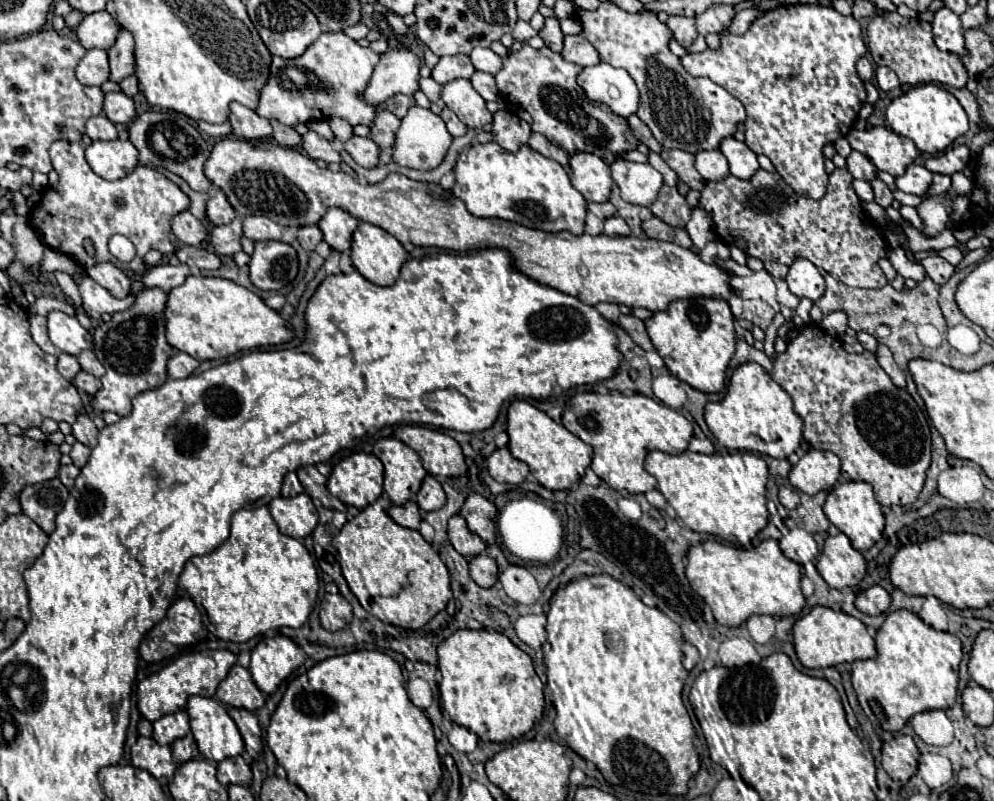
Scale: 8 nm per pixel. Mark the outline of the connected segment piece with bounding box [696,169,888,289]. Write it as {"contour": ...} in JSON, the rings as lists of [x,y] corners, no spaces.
{"contour":[[[758,169],[750,179],[728,175],[716,183],[708,181],[696,207],[712,215],[720,241],[742,249],[748,257],[784,265],[792,265],[794,259],[802,257],[850,287],[876,289],[888,283],[876,265],[886,255],[884,235],[870,227],[870,219],[852,189],[852,175],[846,169],[830,173],[826,195],[820,201],[798,195],[778,173]]]}

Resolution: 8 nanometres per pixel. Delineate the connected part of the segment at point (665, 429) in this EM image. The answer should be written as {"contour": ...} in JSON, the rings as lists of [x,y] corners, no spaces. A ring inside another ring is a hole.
{"contour":[[[578,393],[574,395],[564,413],[562,413],[562,425],[570,431],[576,433],[576,437],[580,437],[584,443],[588,443],[594,449],[592,455],[592,471],[612,489],[622,491],[626,489],[628,493],[646,493],[648,489],[656,487],[654,477],[644,469],[644,457],[648,455],[648,451],[664,451],[670,455],[680,455],[688,449],[688,441],[692,437],[692,423],[678,413],[676,409],[654,401],[652,397],[646,395],[622,395],[622,393],[606,393],[606,395],[598,395],[598,393]]]}

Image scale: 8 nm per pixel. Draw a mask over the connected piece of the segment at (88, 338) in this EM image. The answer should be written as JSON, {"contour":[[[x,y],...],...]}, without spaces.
{"contour":[[[62,311],[48,313],[48,337],[60,351],[68,355],[78,355],[80,351],[92,347],[92,335],[78,323],[76,317]]]}

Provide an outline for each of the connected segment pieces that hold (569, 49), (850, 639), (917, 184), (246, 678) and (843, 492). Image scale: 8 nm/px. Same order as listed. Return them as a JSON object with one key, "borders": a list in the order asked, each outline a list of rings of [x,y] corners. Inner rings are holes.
{"borders":[[[[566,35],[564,37],[562,59],[570,61],[570,63],[576,63],[580,67],[588,67],[588,65],[600,63],[596,49],[580,35]]],[[[812,607],[810,613],[798,617],[792,627],[792,637],[798,661],[808,669],[824,669],[846,661],[852,663],[856,659],[876,657],[874,639],[866,631],[864,623],[846,615],[844,611],[834,611],[830,607]]],[[[908,165],[906,173],[896,177],[896,187],[904,193],[914,193],[914,195],[924,195],[928,185],[932,181],[932,173],[928,169],[924,169],[922,165]]],[[[232,665],[228,677],[218,685],[218,699],[226,707],[258,711],[266,703],[266,695],[256,687],[252,675],[242,665]]],[[[844,481],[836,485],[824,503],[824,513],[832,525],[836,525],[850,541],[852,547],[858,551],[870,549],[876,541],[880,541],[884,531],[884,513],[880,509],[880,503],[874,497],[872,485],[866,481]]]]}

